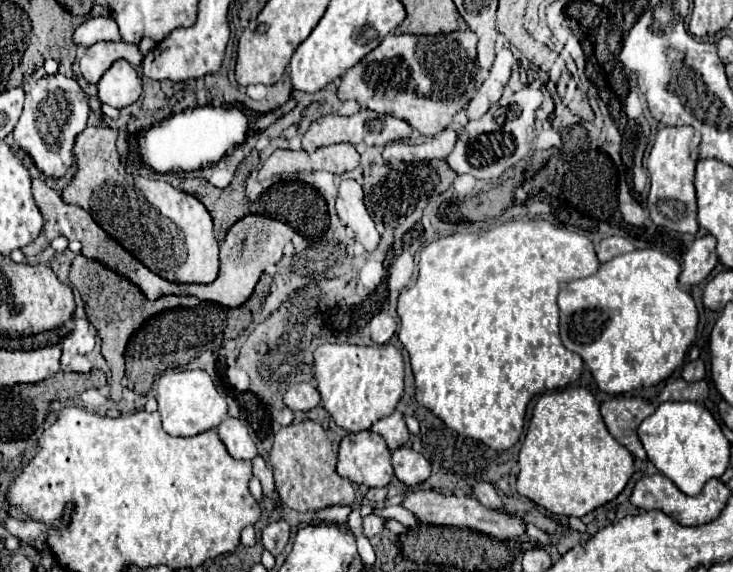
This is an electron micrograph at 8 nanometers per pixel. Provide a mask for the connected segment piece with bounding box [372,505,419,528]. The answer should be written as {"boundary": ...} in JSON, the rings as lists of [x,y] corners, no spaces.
{"boundary":[[[400,505],[388,506],[384,508],[374,508],[374,515],[379,515],[380,517],[393,518],[409,528],[414,528],[418,525],[419,521],[417,518],[407,509]]]}

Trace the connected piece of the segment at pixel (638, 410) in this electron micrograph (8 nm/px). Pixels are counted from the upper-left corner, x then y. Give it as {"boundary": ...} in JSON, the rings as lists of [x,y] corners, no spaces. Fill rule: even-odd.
{"boundary":[[[619,397],[601,405],[601,415],[609,433],[637,459],[647,459],[645,449],[637,437],[637,427],[647,415],[651,415],[651,411],[655,411],[655,405],[643,397]]]}

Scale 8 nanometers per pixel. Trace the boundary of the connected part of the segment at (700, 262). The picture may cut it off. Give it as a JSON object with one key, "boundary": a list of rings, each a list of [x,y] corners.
{"boundary":[[[709,233],[695,239],[683,261],[683,271],[679,275],[681,285],[697,285],[713,271],[717,265],[715,243],[715,237]]]}

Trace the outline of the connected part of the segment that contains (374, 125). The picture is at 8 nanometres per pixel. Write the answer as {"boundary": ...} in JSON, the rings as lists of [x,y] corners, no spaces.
{"boundary":[[[361,109],[357,115],[351,115],[351,117],[325,115],[325,117],[313,121],[311,127],[307,129],[307,133],[303,135],[303,149],[313,153],[315,149],[325,147],[325,145],[333,145],[333,143],[357,145],[361,141],[371,143],[371,145],[385,145],[385,143],[391,143],[391,141],[397,141],[397,139],[407,139],[411,133],[413,133],[413,127],[407,121],[403,121],[403,119],[397,119],[393,115],[383,117],[383,115],[375,113],[375,111]]]}

